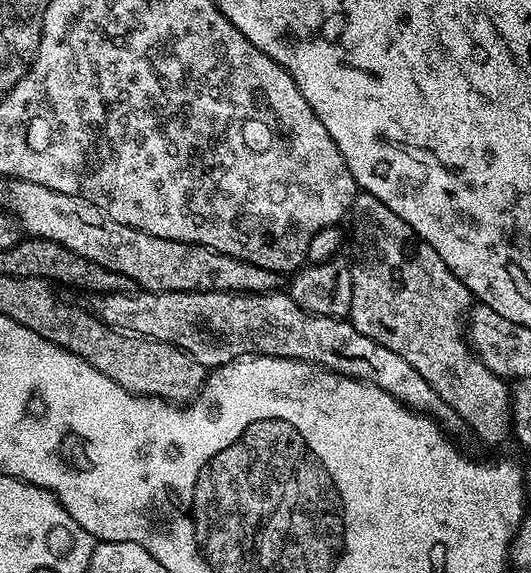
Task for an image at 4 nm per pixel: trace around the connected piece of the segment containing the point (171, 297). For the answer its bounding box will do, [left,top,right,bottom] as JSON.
[91,291,469,439]

